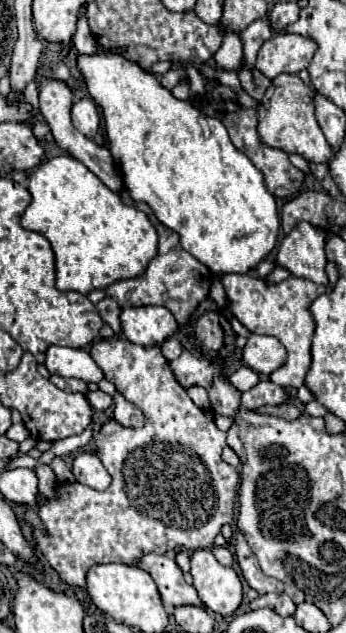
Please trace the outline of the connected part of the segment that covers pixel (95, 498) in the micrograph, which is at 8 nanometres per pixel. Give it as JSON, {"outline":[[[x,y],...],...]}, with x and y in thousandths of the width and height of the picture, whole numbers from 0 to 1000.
{"outline":[[[309,534],[269,543],[263,562],[298,581],[303,597],[327,603],[373,635],[413,648],[425,667],[413,676],[355,676],[321,664],[280,682],[272,697],[286,711],[286,724],[327,755],[309,774],[283,777],[223,760],[176,765],[168,761],[168,784],[150,790],[127,787],[107,803],[113,818],[130,831],[124,837],[90,837],[107,866],[124,872],[124,878],[182,919],[228,929],[251,926],[251,904],[275,891],[379,891],[425,872],[477,875],[517,866],[610,866],[616,850],[639,840],[645,828],[668,828],[673,821],[685,768],[694,763],[685,741],[639,727],[639,711],[656,703],[653,682],[639,682],[621,673],[604,651],[558,638],[540,616],[506,600],[460,547],[419,550],[373,537]]]}

